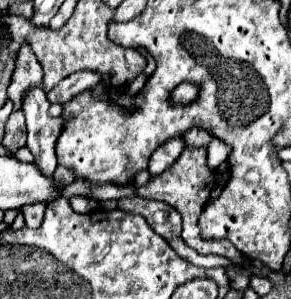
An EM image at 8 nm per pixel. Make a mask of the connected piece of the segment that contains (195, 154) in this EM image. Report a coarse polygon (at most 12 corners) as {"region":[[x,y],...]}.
{"region":[[186,148],[172,168],[136,188],[182,216],[182,240],[200,254],[242,264],[229,240],[202,240],[198,218],[214,174],[206,148]]}

